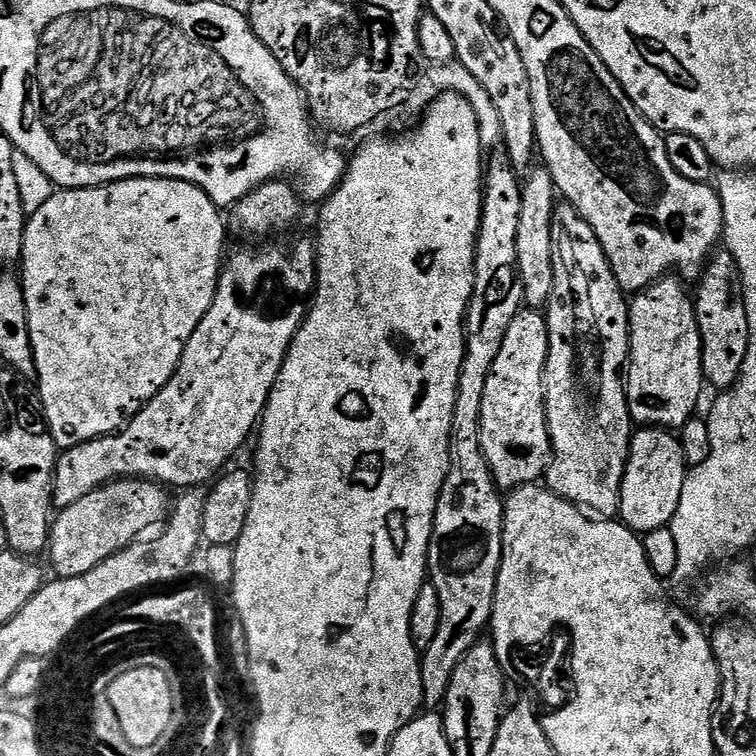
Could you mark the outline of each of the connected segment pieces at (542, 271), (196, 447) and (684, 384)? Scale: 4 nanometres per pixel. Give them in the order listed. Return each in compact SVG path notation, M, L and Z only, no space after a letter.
M536 166L522 180L522 210L518 217L518 274L524 287L524 303L543 309L554 290L554 238L552 219L556 213L558 193L547 168Z
M311 239L296 240L288 249L268 244L265 248L240 248L231 256L232 253L223 261L214 302L202 322L198 322L190 342L186 342L170 382L119 432L65 448L57 455L56 476L52 480L52 502L57 509L74 506L78 498L86 498L86 494L112 480L155 480L172 490L199 489L199 484L207 485L247 442L248 435L250 440L257 431L290 342L312 303L316 290L316 246Z
M675 275L661 276L643 292L635 293L628 309L628 362L626 365L626 391L628 412L640 426L665 430L679 430L686 421L697 415L700 395L706 389L702 370L702 338L696 321L696 305L693 297L683 288Z

